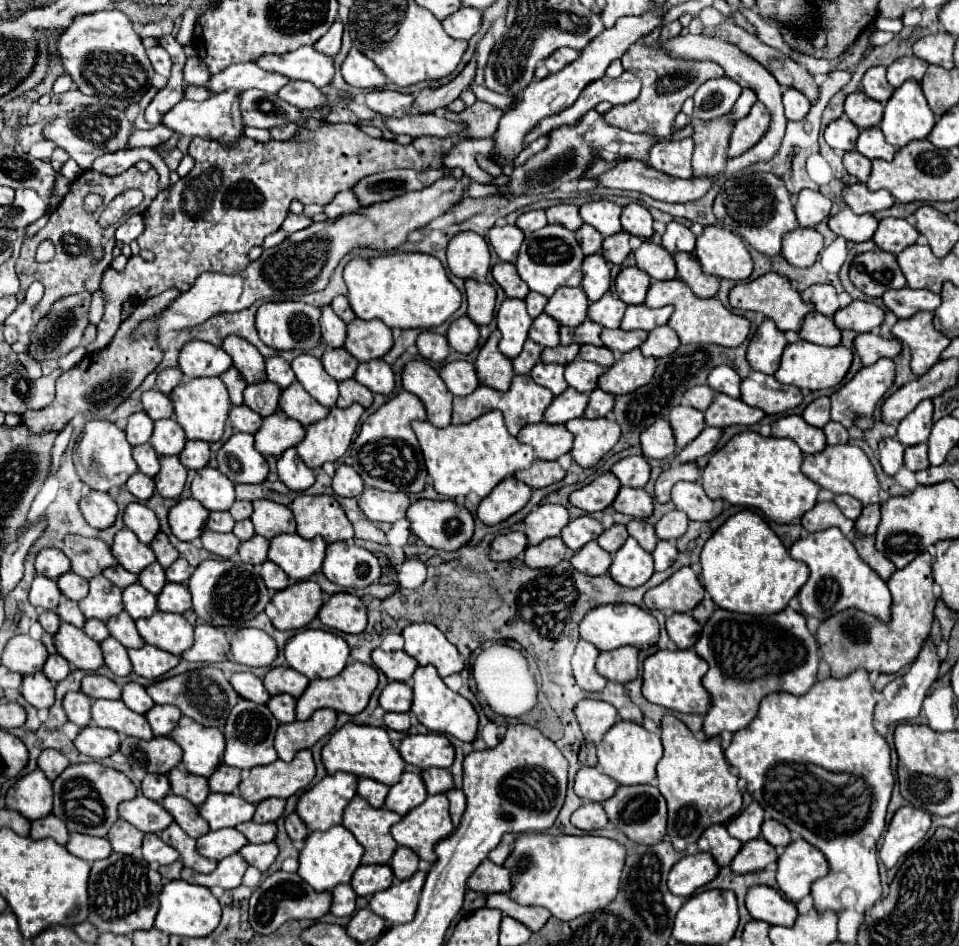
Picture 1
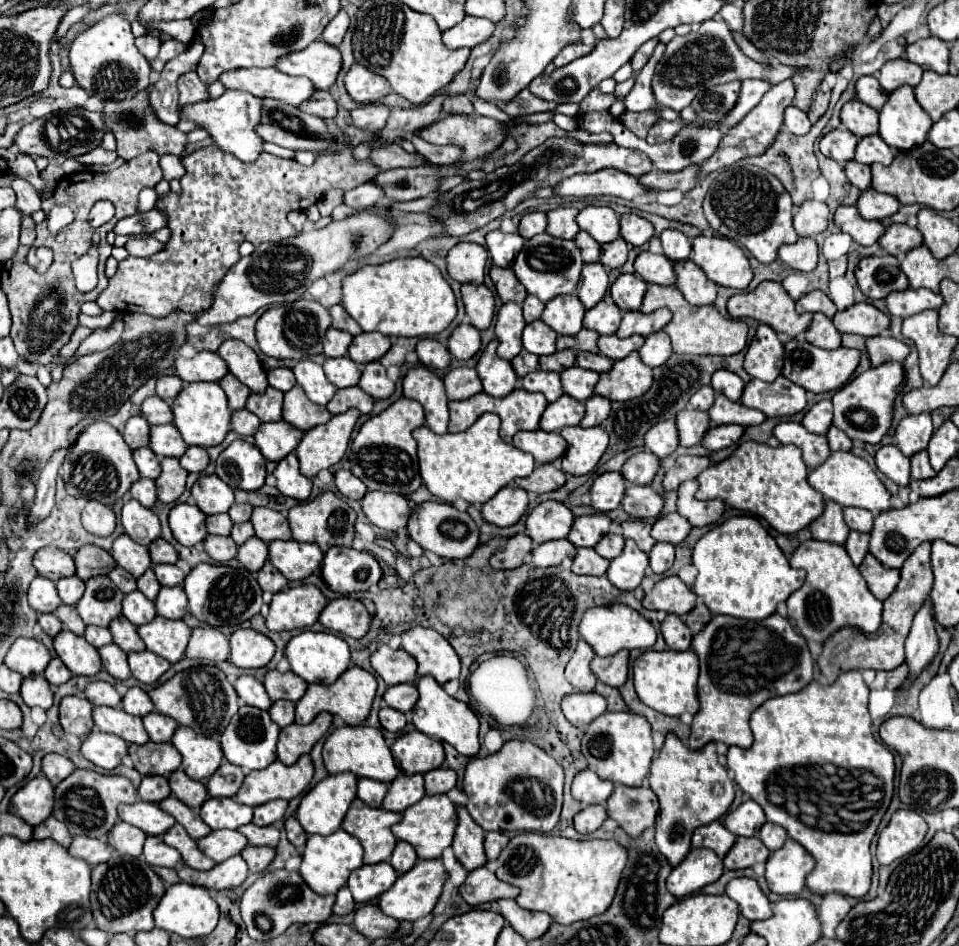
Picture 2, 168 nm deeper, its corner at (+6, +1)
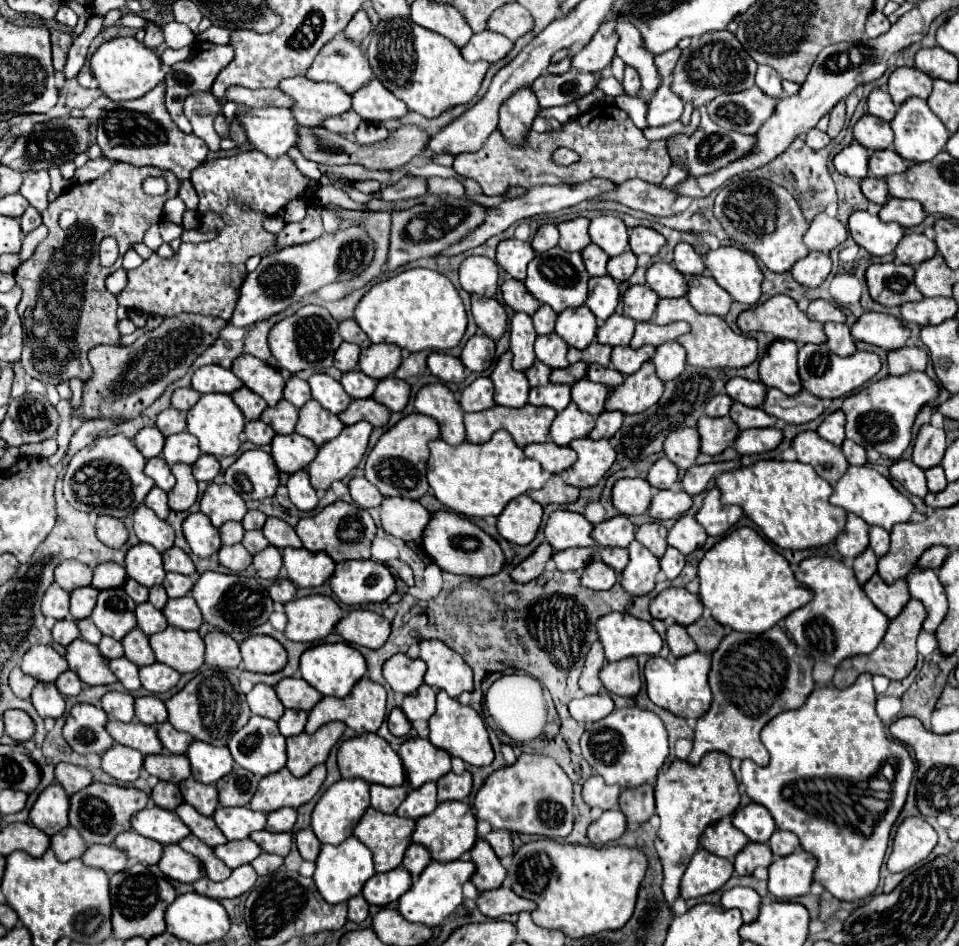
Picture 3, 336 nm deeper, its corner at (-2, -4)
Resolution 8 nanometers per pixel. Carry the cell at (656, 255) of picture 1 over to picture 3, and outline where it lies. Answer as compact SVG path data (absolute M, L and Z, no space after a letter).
M655 262L647 268L647 284L659 298L681 298L687 294L687 280L667 262Z

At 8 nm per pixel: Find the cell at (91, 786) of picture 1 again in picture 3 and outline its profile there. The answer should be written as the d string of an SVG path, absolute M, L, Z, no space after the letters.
M91 782L87 788L79 790L71 796L71 808L69 808L69 824L75 826L81 834L81 838L91 844L113 844L115 836L129 830L129 818L131 814L143 810L147 806L149 796L137 788L125 788L119 784L103 784L103 782Z

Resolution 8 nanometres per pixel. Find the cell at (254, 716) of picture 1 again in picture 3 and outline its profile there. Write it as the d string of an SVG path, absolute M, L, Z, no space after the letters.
M251 716L249 722L235 732L229 750L241 768L259 776L279 772L287 762L285 738L277 722L261 716Z

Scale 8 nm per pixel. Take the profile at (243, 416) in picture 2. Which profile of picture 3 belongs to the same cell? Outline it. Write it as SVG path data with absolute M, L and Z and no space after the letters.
M251 420L251 422L247 422L243 432L245 432L245 438L247 438L249 442L257 444L257 446L271 444L271 440L273 440L273 436L275 436L275 432L273 432L267 424L263 424L261 420Z

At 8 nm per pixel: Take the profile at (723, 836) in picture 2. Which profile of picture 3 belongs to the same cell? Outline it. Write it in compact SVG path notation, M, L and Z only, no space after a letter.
M723 818L707 826L707 830L699 838L703 850L715 852L717 856L723 856L727 860L733 860L745 848L747 842L749 842L747 836L743 836L743 832L739 832L731 824L731 818Z

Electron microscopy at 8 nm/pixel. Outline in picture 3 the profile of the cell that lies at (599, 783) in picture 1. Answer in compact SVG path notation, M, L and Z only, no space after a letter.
M591 776L583 784L583 800L589 806L597 806L601 810L613 810L617 808L621 788L619 786L609 786L601 776Z

